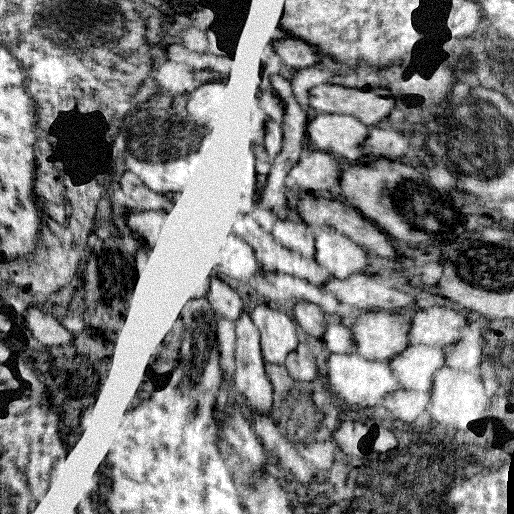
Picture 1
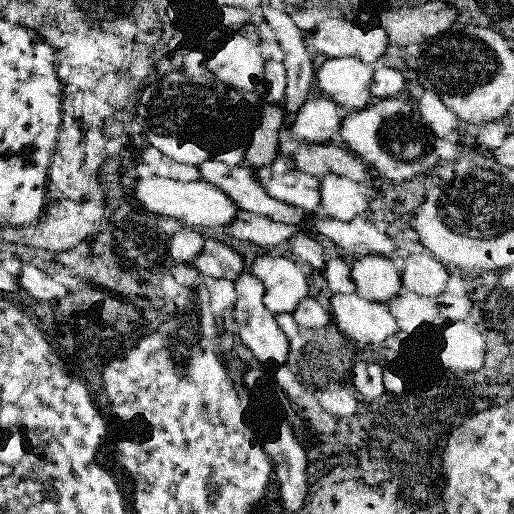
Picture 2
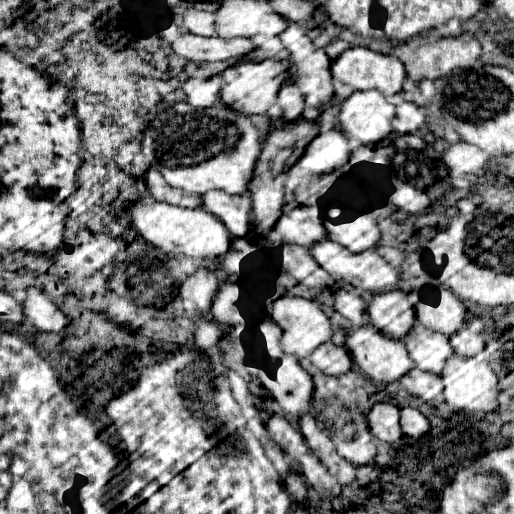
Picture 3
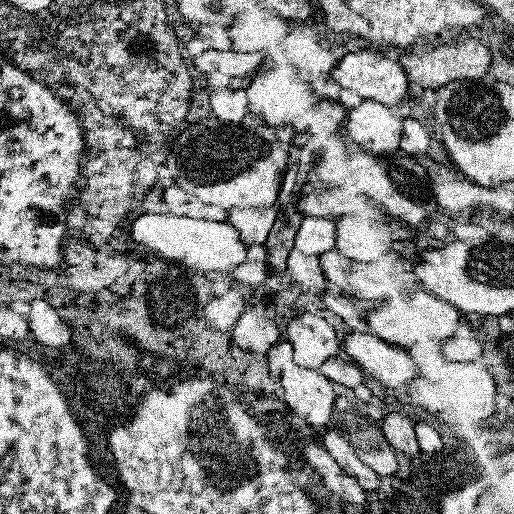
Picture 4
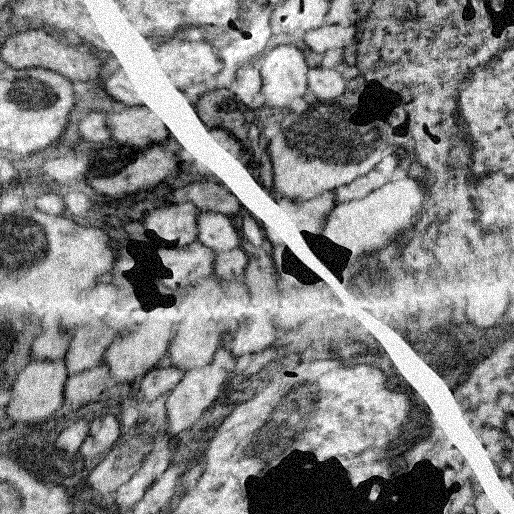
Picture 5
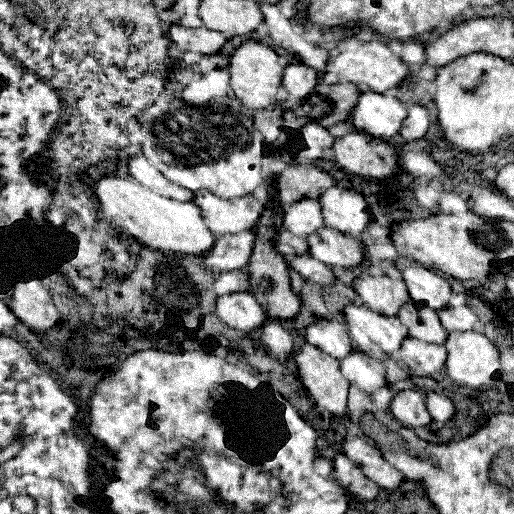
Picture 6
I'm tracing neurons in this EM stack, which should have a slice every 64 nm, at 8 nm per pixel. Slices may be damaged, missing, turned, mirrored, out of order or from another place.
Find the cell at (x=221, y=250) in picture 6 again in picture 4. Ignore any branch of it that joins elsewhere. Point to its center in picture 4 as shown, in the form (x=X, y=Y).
(x=254, y=270)

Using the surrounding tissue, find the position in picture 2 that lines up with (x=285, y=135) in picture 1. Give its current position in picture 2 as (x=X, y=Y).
(x=292, y=86)

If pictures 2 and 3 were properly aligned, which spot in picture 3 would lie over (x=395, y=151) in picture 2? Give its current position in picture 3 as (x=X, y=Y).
(x=415, y=185)

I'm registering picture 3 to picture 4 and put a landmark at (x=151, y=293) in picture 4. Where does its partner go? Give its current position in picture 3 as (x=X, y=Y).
(x=131, y=275)

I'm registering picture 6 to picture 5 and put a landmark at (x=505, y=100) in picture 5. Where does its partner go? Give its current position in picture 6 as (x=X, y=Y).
(x=22, y=109)

